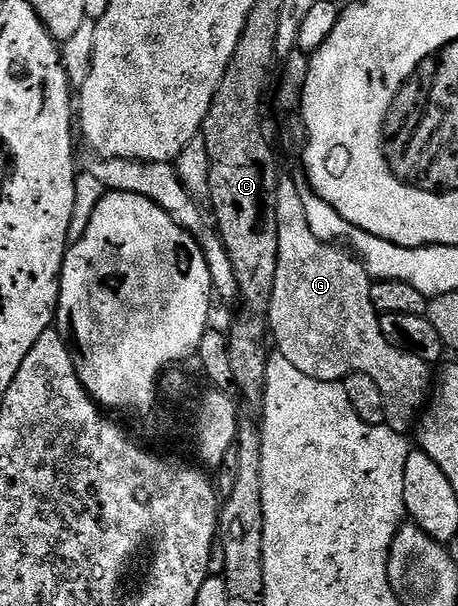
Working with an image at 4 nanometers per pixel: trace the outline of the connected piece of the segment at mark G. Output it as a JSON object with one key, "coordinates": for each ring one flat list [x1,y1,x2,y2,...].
{"coordinates":[[286,177,279,178,276,189,276,229,278,260,268,331,271,336,274,334,277,354,288,357,300,373,308,373,316,381,336,383,355,373,372,377,380,385,380,393,384,393,385,426,409,432,409,427,411,430,419,422,432,394,431,364,384,341,380,316,372,305,372,280,366,267,345,246,320,241,308,229,298,183]]}

